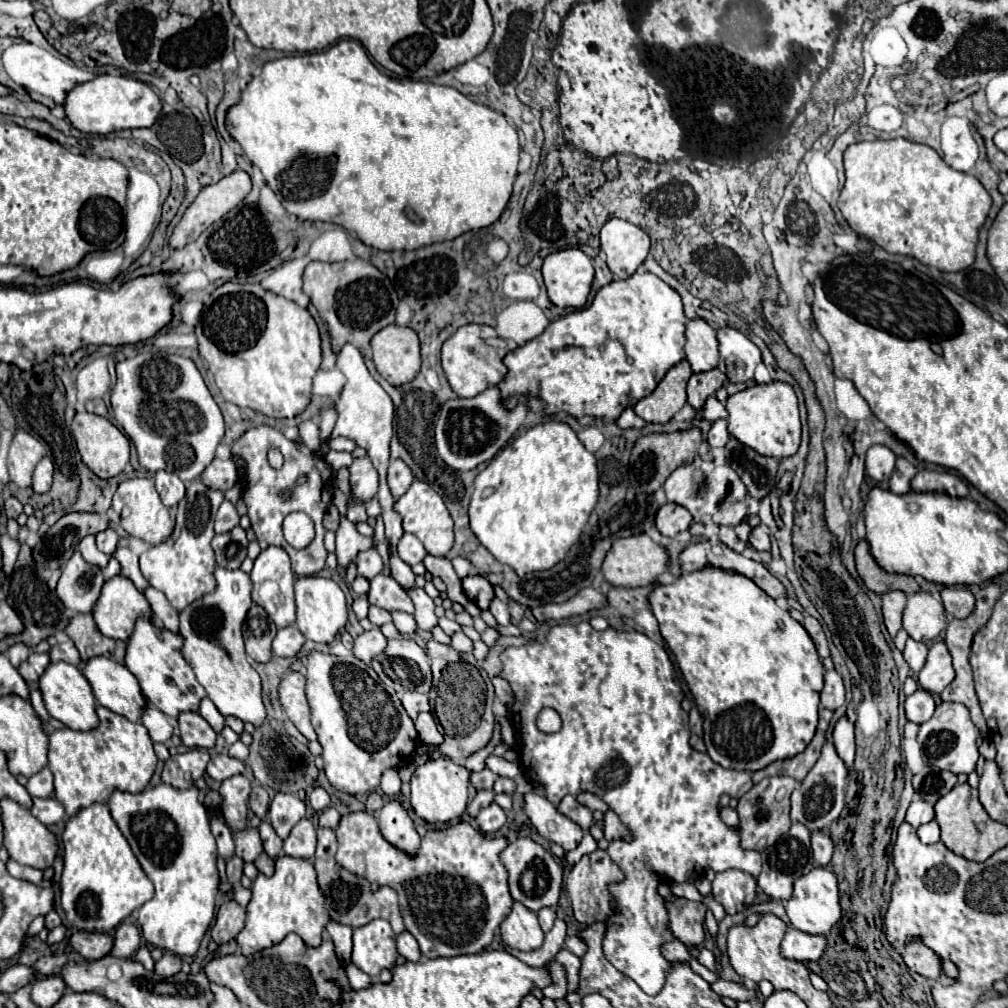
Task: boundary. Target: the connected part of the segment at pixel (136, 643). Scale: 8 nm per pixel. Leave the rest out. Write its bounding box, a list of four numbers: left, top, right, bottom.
[126,618,206,718]

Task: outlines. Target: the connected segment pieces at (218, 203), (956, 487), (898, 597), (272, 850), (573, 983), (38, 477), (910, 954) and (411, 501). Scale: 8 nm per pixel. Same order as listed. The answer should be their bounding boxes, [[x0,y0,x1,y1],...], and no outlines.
[[170,170,252,248],[912,470,968,496],[882,590,906,636],[258,822,282,858],[556,950,580,992],[32,456,54,494],[904,942,942,980],[394,480,454,556]]

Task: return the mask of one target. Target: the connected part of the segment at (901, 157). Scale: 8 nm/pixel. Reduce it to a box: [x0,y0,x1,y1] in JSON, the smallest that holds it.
[838,138,992,272]

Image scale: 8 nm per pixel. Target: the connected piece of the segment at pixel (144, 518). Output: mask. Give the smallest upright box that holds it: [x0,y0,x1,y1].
[112,478,174,544]

